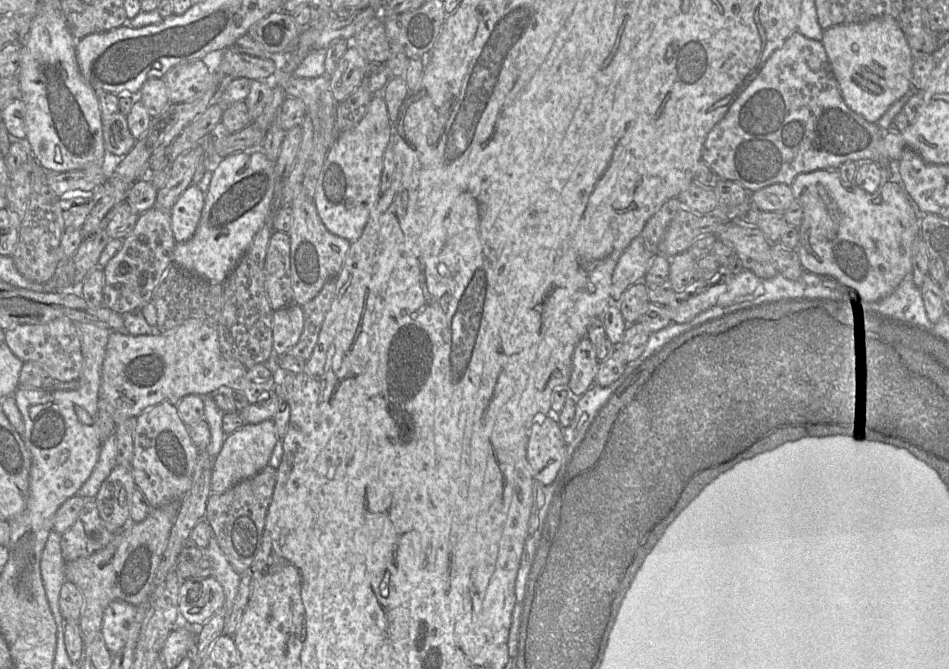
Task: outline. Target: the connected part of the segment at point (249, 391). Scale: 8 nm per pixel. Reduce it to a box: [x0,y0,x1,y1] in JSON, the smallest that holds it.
[240,363,274,404]

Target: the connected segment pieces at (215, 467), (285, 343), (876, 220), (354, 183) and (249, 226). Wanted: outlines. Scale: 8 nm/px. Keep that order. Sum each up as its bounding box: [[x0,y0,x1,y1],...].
[[212,419,277,494],[272,303,304,356],[790,170,919,299],[314,94,394,243],[172,149,276,283]]

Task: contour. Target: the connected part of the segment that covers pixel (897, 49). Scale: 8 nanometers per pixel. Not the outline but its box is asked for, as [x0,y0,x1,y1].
[821,16,914,123]

